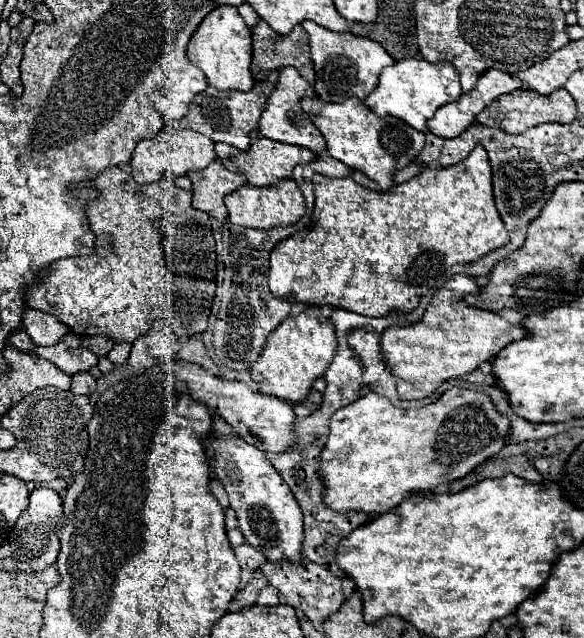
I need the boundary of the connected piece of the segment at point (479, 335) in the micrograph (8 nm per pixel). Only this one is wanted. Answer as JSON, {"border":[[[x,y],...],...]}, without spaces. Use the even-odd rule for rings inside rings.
{"border":[[[454,275],[443,288],[435,292],[421,322],[405,328],[387,328],[381,348],[387,366],[397,378],[401,400],[421,400],[431,396],[443,382],[459,378],[479,368],[479,364],[493,360],[509,342],[527,336],[523,326],[509,326],[507,320],[495,312],[473,308],[465,302],[467,294],[478,294],[474,278]]]}

